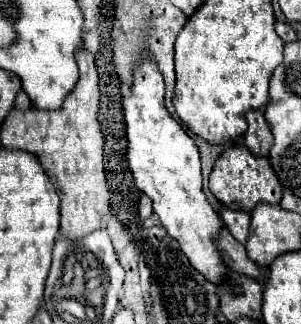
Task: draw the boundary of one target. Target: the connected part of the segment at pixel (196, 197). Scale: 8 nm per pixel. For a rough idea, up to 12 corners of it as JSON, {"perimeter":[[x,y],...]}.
{"perimeter":[[146,50],[122,100],[128,164],[168,236],[218,284],[222,220]]}

